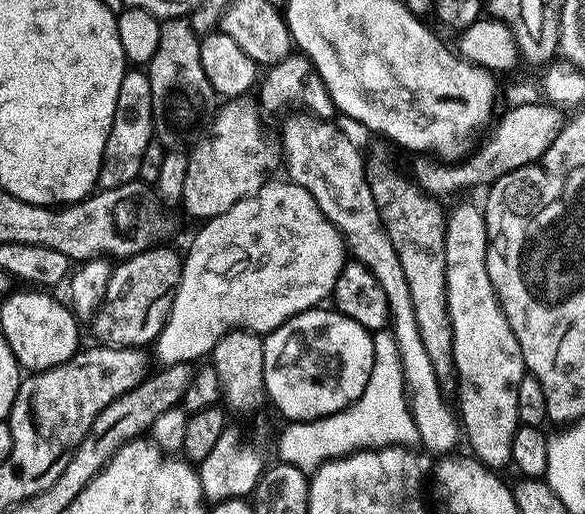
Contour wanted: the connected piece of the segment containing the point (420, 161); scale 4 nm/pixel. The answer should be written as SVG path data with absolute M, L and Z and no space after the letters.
M540 100L526 105L515 105L506 110L501 117L501 122L499 117L496 122L497 127L495 125L488 134L489 139L485 143L483 141L480 147L466 159L456 163L446 163L441 159L418 156L411 171L421 188L435 198L445 199L448 193L457 193L460 189L471 188L472 185L488 187L503 175L519 167L536 165L547 151L547 147L555 143L559 131L563 131L567 120L566 110L562 106L542 103Z

